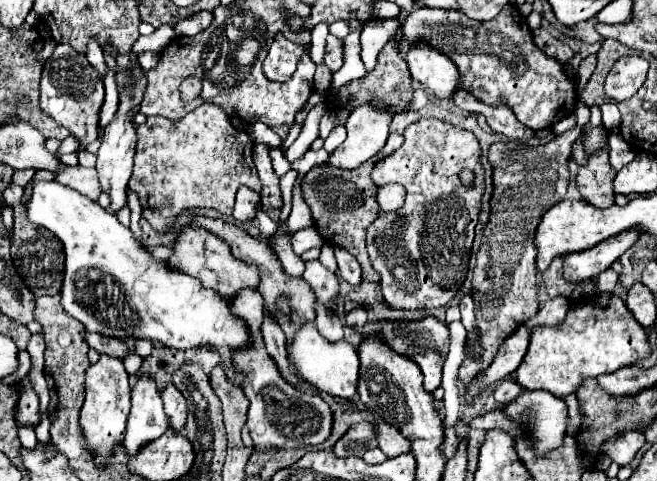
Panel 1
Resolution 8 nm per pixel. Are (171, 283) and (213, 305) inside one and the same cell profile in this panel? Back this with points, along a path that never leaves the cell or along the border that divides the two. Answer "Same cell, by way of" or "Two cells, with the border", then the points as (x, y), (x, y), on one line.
Same cell, by way of (187, 306)

